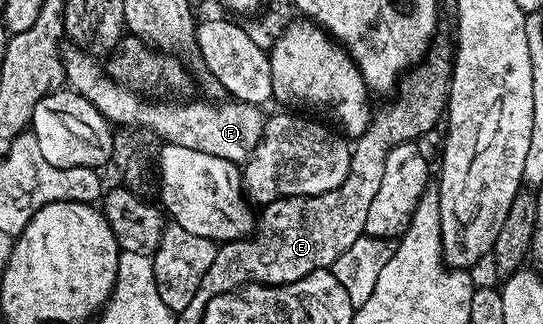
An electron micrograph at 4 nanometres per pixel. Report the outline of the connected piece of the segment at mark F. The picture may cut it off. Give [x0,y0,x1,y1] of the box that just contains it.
[60,46,266,165]

